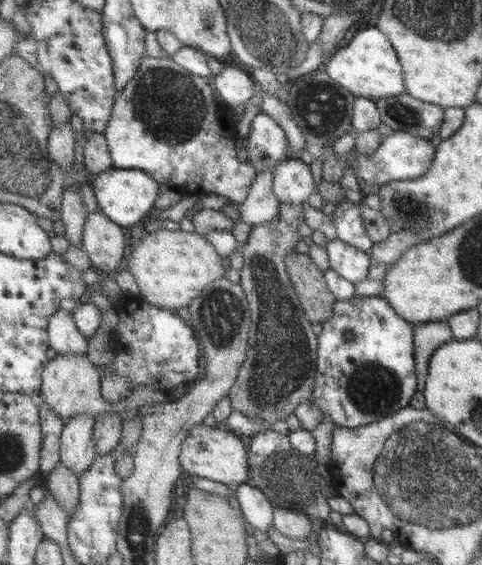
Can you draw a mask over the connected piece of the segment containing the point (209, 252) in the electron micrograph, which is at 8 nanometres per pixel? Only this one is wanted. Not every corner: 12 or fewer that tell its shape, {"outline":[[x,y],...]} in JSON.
{"outline":[[145,232],[127,263],[140,296],[178,311],[226,268],[197,232]]}

